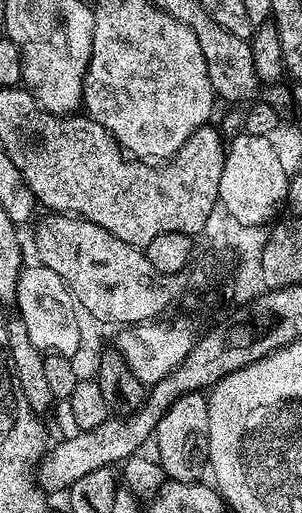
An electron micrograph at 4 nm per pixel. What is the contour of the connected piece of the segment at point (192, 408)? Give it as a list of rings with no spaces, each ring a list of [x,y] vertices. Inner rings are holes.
[[[195,391],[178,397],[170,409],[158,421],[154,432],[156,443],[155,458],[163,469],[165,476],[173,483],[194,483],[205,474],[208,458],[208,434],[210,433],[210,413],[208,412],[208,395]]]

